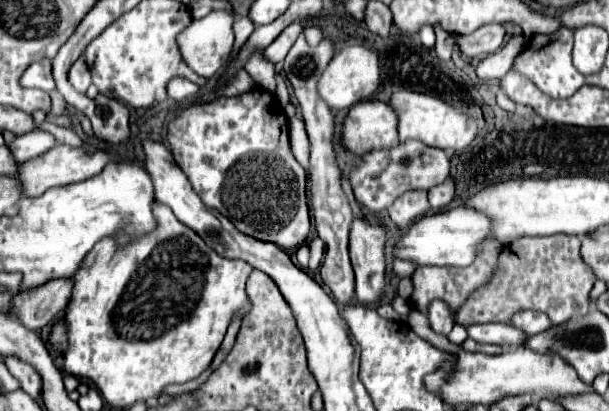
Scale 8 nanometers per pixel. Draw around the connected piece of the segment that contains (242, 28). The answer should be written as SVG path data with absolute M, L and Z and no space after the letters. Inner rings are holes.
M237 18L237 24L235 24L235 44L237 44L237 48L233 48L233 56L237 56L241 44L245 44L245 40L251 36L253 30L255 30L255 24L249 18Z

